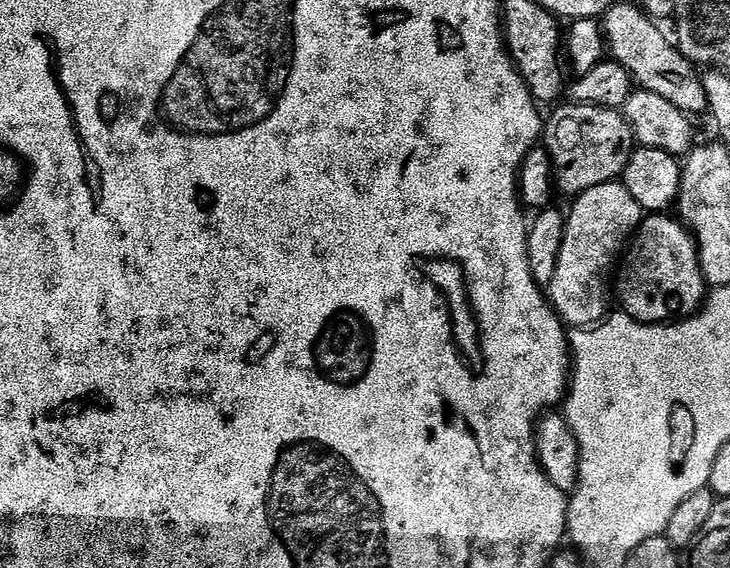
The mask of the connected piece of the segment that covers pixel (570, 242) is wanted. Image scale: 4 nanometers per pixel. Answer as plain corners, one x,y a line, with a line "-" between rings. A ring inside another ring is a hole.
620,182
594,186
575,197
571,204
572,209
566,212
558,266
552,283
547,285
546,295
560,319
575,330
593,327
609,315
610,273
646,213
634,202
634,194

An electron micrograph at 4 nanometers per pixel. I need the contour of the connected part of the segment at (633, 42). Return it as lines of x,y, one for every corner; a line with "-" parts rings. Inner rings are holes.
617,2
602,17
603,35
611,59
629,72
643,91
659,94
666,102
674,102
678,110
689,114
708,112
708,99
700,81
697,65
684,57
675,43
668,41
661,25
651,19
643,7

